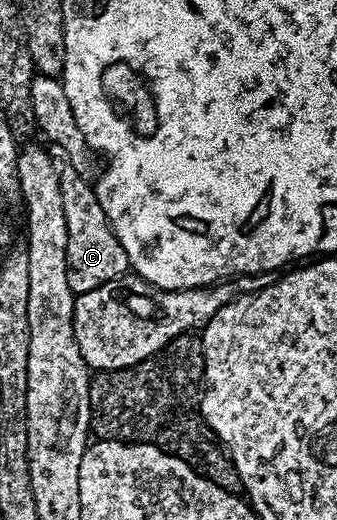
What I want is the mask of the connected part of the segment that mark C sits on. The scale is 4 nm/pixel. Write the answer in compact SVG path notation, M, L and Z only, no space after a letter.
M52 144L49 152L61 185L61 207L65 209L69 287L72 293L78 295L115 277L123 276L129 269L127 256L114 231L111 230L92 182L86 177L77 175L77 167L73 167L67 152L60 145Z

